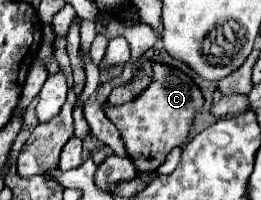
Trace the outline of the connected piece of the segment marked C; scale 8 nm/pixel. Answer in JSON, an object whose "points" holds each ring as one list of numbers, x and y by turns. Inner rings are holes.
{"points":[[153,63,153,83,131,103,119,107,107,107,107,117,119,129,129,159,137,167,137,171,155,171,167,157,173,147,181,147,187,139,189,127,193,123,195,113,203,105,203,95,197,85,191,83,185,75,177,75,175,69]]}

